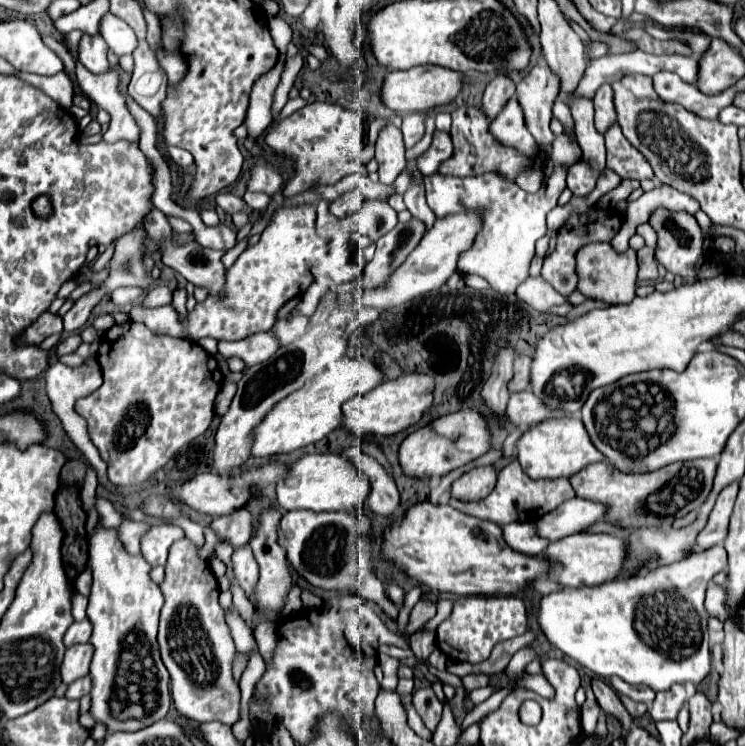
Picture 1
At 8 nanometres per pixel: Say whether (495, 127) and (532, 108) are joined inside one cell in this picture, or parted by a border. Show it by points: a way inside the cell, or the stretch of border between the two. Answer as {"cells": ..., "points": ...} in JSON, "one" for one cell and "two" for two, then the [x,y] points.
{"cells":"two","points":[[516,98],[523,110],[525,127],[527,127],[532,138],[535,138],[539,146]]}

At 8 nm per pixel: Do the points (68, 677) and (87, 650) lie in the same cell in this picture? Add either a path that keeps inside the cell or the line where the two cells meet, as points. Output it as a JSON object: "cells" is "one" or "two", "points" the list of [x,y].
{"cells":"one","points":[[79,651]]}

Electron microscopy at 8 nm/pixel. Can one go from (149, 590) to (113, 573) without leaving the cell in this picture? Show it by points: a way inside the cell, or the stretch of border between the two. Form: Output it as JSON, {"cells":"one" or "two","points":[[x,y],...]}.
{"cells":"one","points":[[128,589]]}

